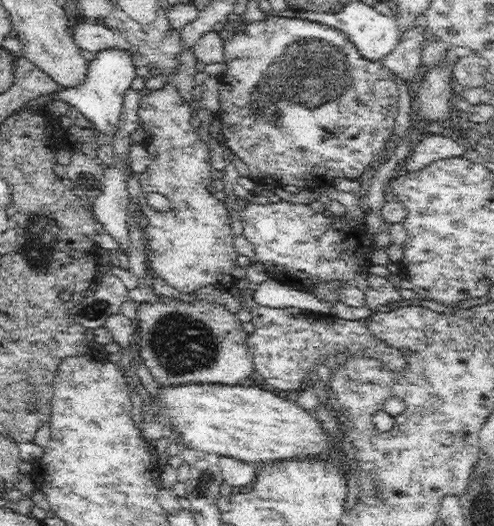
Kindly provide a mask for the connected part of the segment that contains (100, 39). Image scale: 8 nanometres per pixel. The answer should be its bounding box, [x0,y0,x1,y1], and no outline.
[72,22,115,58]

